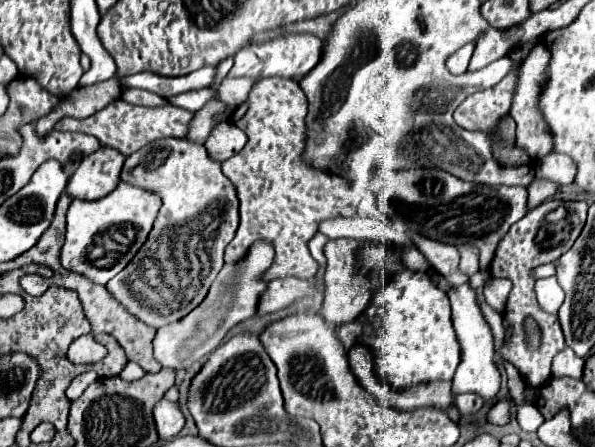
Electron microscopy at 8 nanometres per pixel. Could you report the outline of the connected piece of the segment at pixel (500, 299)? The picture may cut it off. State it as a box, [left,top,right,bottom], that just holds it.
[484,278,512,312]

